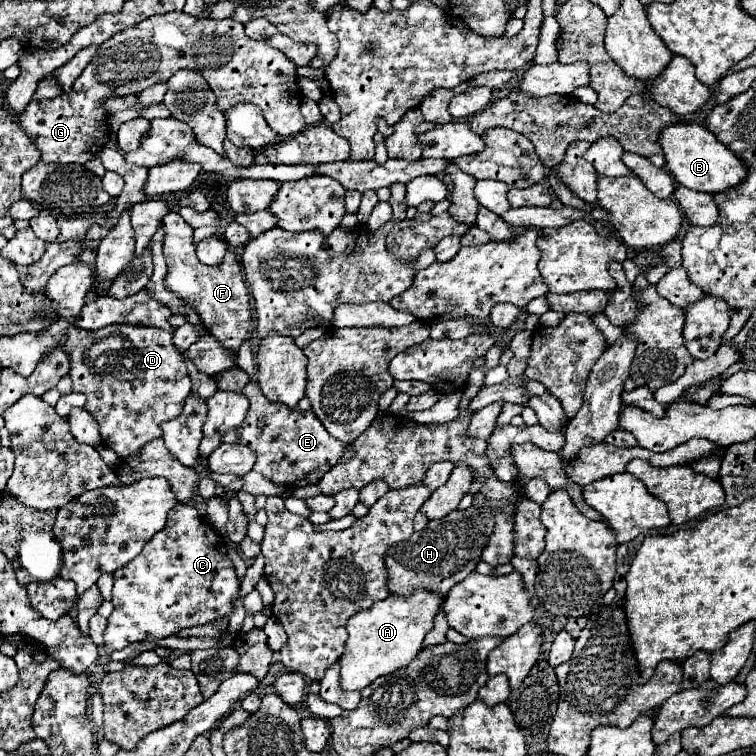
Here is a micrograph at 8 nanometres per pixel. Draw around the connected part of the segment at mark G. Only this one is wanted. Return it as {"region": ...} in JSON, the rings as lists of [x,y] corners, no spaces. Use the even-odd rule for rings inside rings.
{"region":[[[167,12],[159,16],[151,16],[143,20],[143,24],[127,28],[107,42],[101,44],[95,58],[87,64],[83,74],[75,80],[73,90],[69,94],[61,94],[53,100],[33,100],[21,114],[21,126],[27,132],[27,136],[33,140],[35,146],[39,146],[41,162],[59,162],[59,164],[85,164],[87,160],[95,158],[107,142],[109,126],[107,126],[107,114],[99,108],[99,102],[109,96],[125,96],[125,94],[137,94],[149,88],[155,82],[167,80],[177,70],[189,68],[197,70],[209,84],[213,94],[217,96],[217,108],[227,110],[239,102],[251,102],[263,110],[265,122],[271,126],[271,130],[283,134],[283,136],[295,136],[305,130],[303,116],[299,112],[301,106],[301,90],[297,84],[297,72],[295,64],[287,60],[279,50],[271,48],[265,42],[251,40],[245,34],[243,24],[235,20],[211,20],[211,18],[195,18],[187,16],[185,12]]]}

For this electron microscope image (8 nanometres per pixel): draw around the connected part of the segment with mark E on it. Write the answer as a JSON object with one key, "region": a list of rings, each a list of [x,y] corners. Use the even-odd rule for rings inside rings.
{"region":[[[249,382],[243,388],[243,394],[251,402],[247,418],[243,420],[241,426],[229,430],[223,436],[223,442],[249,446],[257,454],[257,462],[253,470],[261,472],[269,482],[285,486],[285,488],[305,488],[305,486],[317,484],[321,476],[327,470],[331,470],[333,464],[343,456],[345,444],[333,438],[311,410],[303,414],[297,408],[289,410],[283,404],[269,402],[261,394],[257,382]],[[259,418],[265,418],[265,420],[261,422]]]}

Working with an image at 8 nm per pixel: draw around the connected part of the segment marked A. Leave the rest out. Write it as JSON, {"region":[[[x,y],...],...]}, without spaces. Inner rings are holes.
{"region":[[[425,590],[407,598],[391,594],[387,600],[377,602],[369,610],[361,610],[351,616],[347,620],[349,638],[345,642],[345,652],[339,658],[339,688],[347,692],[361,690],[375,678],[407,666],[423,648],[423,638],[433,628],[433,616],[437,614],[441,602],[443,596]]]}

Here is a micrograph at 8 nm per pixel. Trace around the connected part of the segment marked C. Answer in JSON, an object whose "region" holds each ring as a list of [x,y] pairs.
{"region":[[[177,504],[171,508],[167,526],[157,532],[129,564],[113,572],[113,614],[105,630],[105,644],[111,650],[121,650],[131,642],[149,640],[159,642],[183,628],[203,626],[219,618],[229,618],[233,614],[233,602],[241,594],[241,582],[231,560],[225,554],[225,542],[219,532],[189,504]]]}

